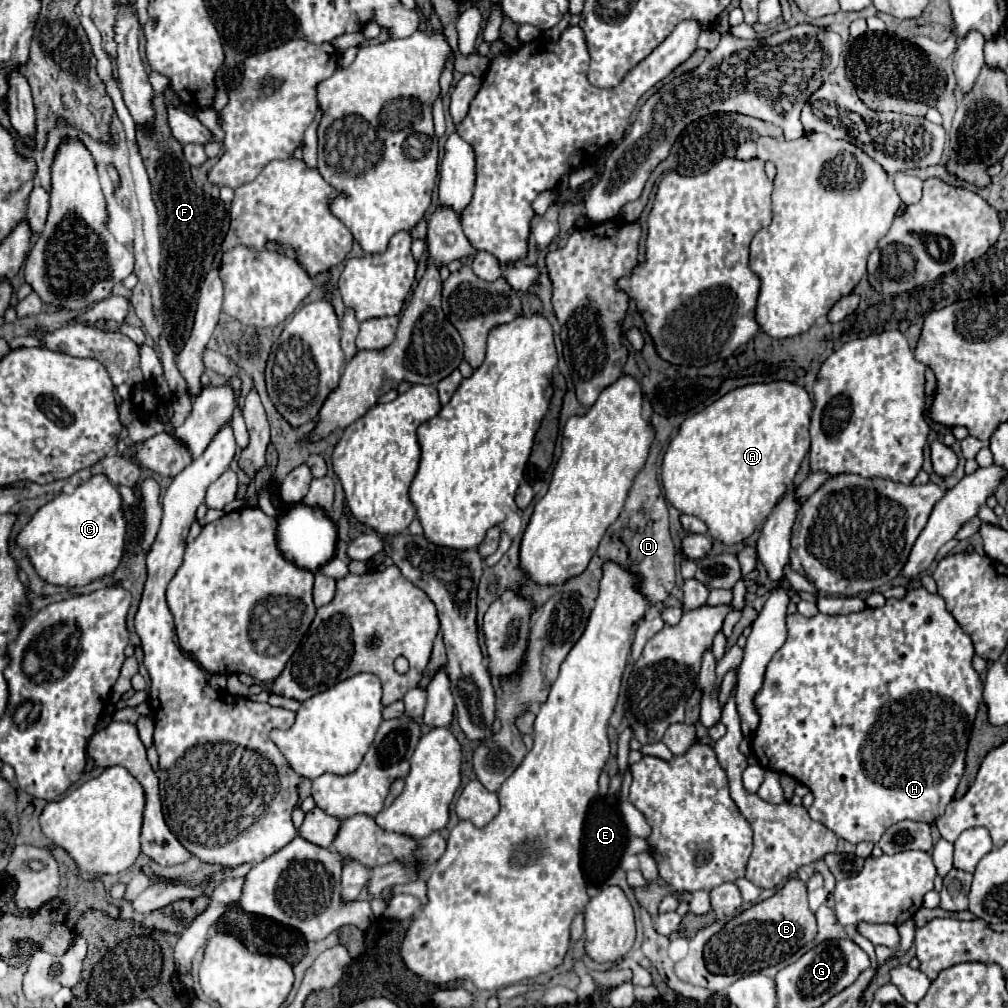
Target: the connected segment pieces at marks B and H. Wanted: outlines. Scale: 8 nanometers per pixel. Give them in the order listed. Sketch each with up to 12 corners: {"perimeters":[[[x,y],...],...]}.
{"perimeters":[[[790,878],[704,948],[714,974],[758,972],[816,938]],[[924,586],[792,614],[758,764],[836,836],[934,822],[982,682]]]}

